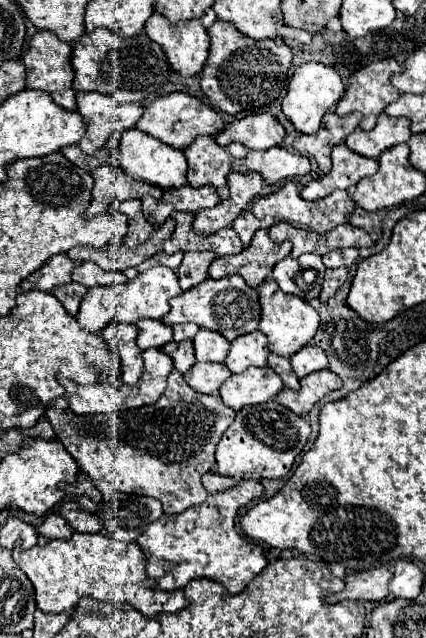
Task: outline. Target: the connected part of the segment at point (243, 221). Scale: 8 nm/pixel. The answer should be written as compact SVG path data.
M250 210L242 212L242 216L238 216L238 220L234 220L234 224L232 224L232 228L238 232L238 236L240 236L240 240L242 240L244 246L250 244L252 234L254 234L258 228L266 228L266 230L268 230L270 226L272 226L272 220L270 220L270 218L258 220Z

